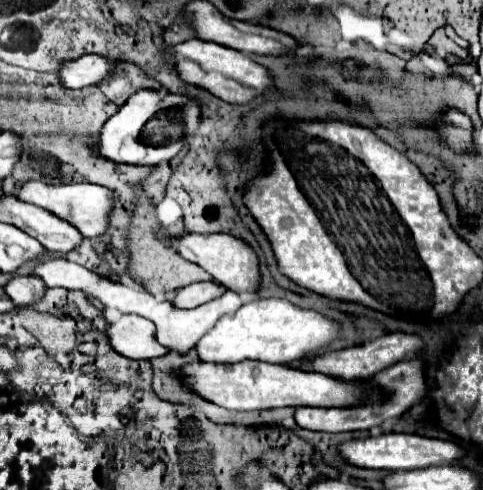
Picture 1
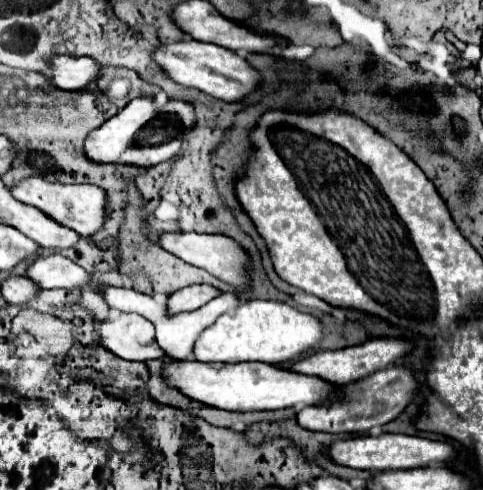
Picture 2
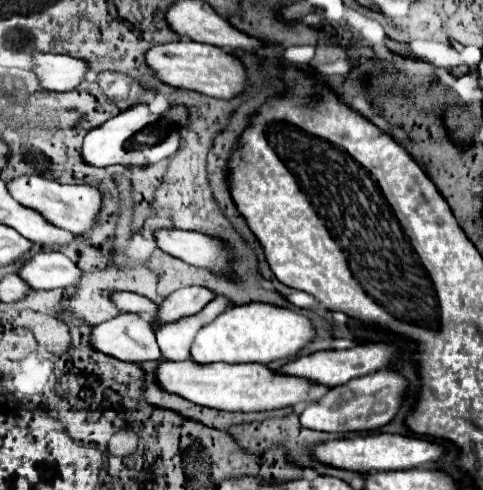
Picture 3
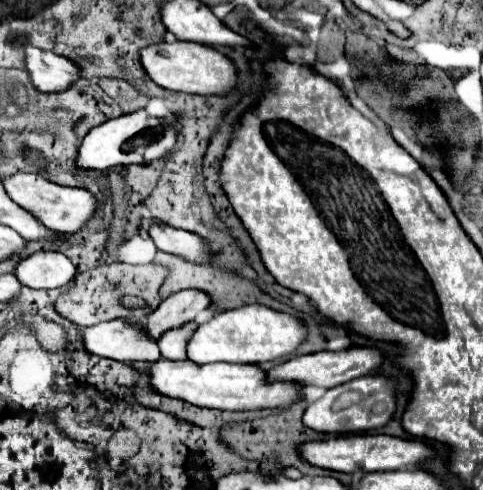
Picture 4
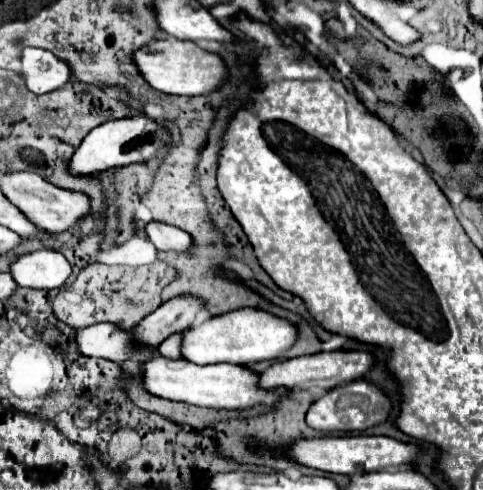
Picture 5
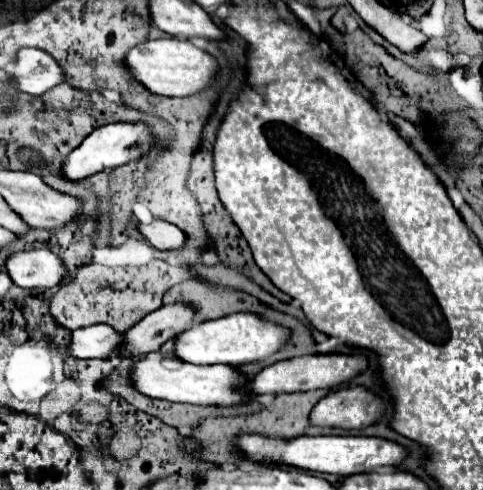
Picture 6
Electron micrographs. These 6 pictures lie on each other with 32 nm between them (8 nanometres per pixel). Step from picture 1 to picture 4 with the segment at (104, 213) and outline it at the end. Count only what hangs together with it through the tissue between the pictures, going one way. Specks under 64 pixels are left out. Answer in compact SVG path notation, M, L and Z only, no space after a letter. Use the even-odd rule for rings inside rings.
M16 174L2 182L8 196L16 204L20 204L24 210L32 212L44 224L48 224L48 228L56 228L58 232L80 232L88 224L88 220L96 214L96 208L98 208L98 198L88 188L60 186L42 178L40 174Z

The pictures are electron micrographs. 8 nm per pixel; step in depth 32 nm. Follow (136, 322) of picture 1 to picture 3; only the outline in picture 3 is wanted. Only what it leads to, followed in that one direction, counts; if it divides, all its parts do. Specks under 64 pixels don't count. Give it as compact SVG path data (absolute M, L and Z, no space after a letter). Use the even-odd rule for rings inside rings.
M118 314L116 318L94 326L92 346L98 352L124 362L160 360L162 356L152 324L136 314Z

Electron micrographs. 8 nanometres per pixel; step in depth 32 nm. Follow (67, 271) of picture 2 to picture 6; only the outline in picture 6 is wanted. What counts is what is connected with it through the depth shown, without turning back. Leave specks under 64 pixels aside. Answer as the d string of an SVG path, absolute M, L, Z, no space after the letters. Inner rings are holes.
M48 248L16 252L6 262L6 272L20 288L48 290L64 282L66 264Z

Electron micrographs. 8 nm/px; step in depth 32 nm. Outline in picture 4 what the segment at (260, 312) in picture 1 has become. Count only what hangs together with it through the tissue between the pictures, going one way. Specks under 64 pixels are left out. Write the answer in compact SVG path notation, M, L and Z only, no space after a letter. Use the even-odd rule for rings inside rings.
M250 304L250 306L240 306L234 310L224 310L216 314L210 322L202 324L196 334L192 336L188 344L188 358L196 364L210 364L210 362L234 362L234 364L262 364L262 362L272 362L280 360L286 356L292 356L294 350L308 338L308 326L302 318L288 314L288 312L278 312L272 310L264 304Z

